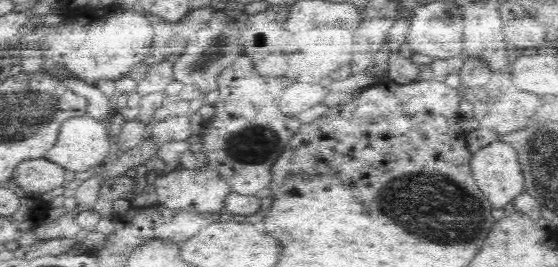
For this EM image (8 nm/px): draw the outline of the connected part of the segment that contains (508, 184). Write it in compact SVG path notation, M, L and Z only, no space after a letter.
M490 142L471 153L470 159L474 183L494 208L503 208L523 190L522 170L511 144Z

